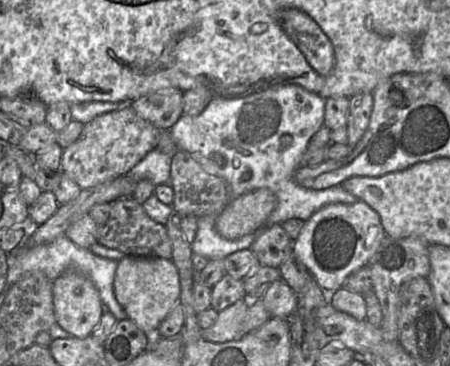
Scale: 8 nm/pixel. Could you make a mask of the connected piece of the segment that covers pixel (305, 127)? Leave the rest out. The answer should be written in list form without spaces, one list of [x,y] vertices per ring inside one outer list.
[[[296,84],[271,87],[265,91],[247,97],[217,97],[197,116],[182,115],[170,129],[178,150],[190,153],[209,174],[224,179],[231,191],[231,200],[258,188],[268,188],[277,198],[277,205],[265,224],[256,231],[235,240],[223,238],[215,228],[217,215],[198,217],[198,229],[194,241],[190,244],[194,255],[201,255],[214,261],[224,259],[234,252],[250,249],[253,242],[268,228],[282,224],[293,218],[304,221],[321,210],[334,204],[354,204],[359,199],[340,185],[327,189],[311,189],[296,183],[294,172],[300,166],[300,159],[312,136],[324,125],[326,99]]]

